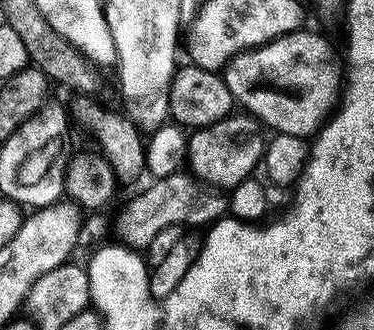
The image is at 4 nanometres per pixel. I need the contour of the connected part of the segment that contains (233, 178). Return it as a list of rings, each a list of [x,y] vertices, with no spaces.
[[[232,115],[213,123],[204,129],[194,130],[186,138],[186,164],[190,172],[208,185],[230,191],[242,181],[248,180],[255,168],[260,168],[264,160],[265,129],[260,122],[250,116]]]

